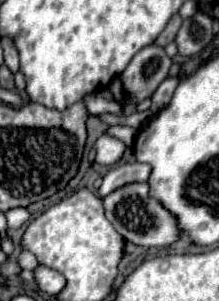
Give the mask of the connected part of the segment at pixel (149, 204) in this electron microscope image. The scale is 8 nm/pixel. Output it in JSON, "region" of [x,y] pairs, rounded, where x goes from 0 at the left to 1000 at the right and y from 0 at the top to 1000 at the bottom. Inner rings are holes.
{"region":[[[598,605],[571,611],[534,631],[516,631],[498,651],[470,658],[479,684],[479,718],[516,744],[516,757],[580,797],[607,804],[616,817],[662,817],[662,824],[753,824],[808,804],[836,784],[836,764],[808,751],[808,724],[717,671],[717,658],[680,651],[680,611],[671,605]]]}

